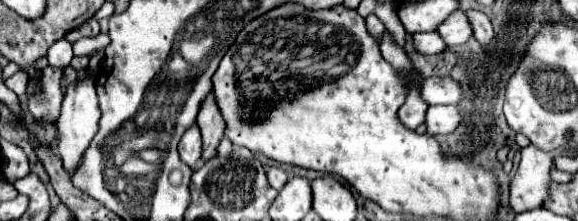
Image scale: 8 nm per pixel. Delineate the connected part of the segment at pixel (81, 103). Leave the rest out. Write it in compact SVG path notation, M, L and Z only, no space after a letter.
M87 68L83 80L75 80L75 82L67 84L63 104L61 104L61 116L57 118L57 128L59 128L57 148L61 154L63 166L69 172L73 172L73 168L79 166L87 146L91 144L93 136L97 134L99 118L101 118L101 108L99 108L99 100L97 100L97 92L95 92L95 70Z

